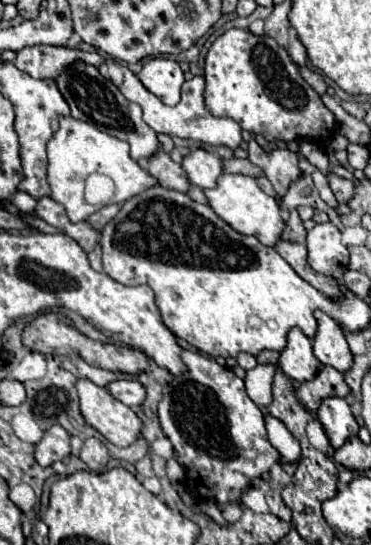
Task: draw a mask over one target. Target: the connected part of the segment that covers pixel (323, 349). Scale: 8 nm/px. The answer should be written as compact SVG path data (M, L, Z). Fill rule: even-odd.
M316 312L314 316L318 316L318 336L312 340L312 342L316 342L316 344L312 344L314 356L322 364L328 364L328 366L336 368L338 372L346 374L352 368L354 358L348 348L344 332L324 312Z

